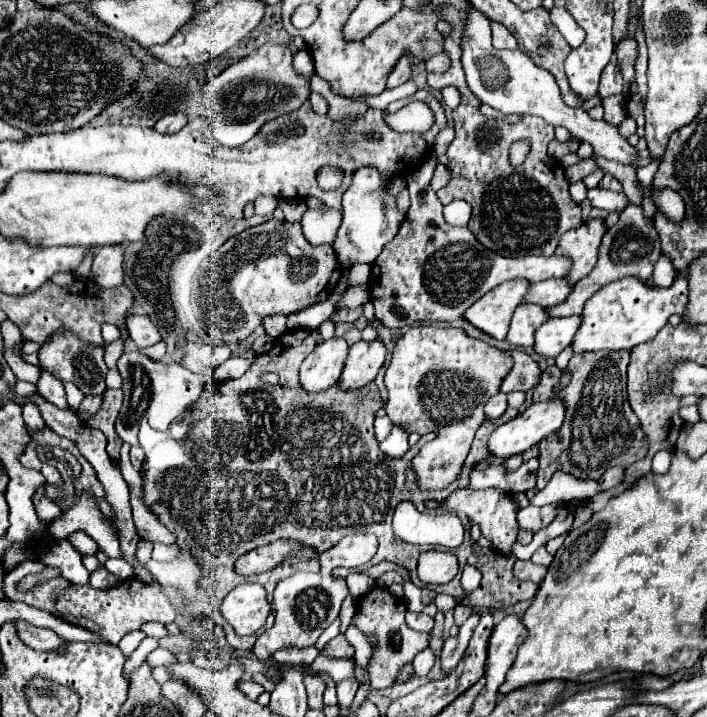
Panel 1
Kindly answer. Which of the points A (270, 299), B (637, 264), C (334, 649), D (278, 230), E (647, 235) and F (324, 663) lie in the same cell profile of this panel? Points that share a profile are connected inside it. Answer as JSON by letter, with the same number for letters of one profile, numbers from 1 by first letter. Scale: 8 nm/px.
{"A":1,"B":2,"C":3,"D":1,"E":2,"F":4}

